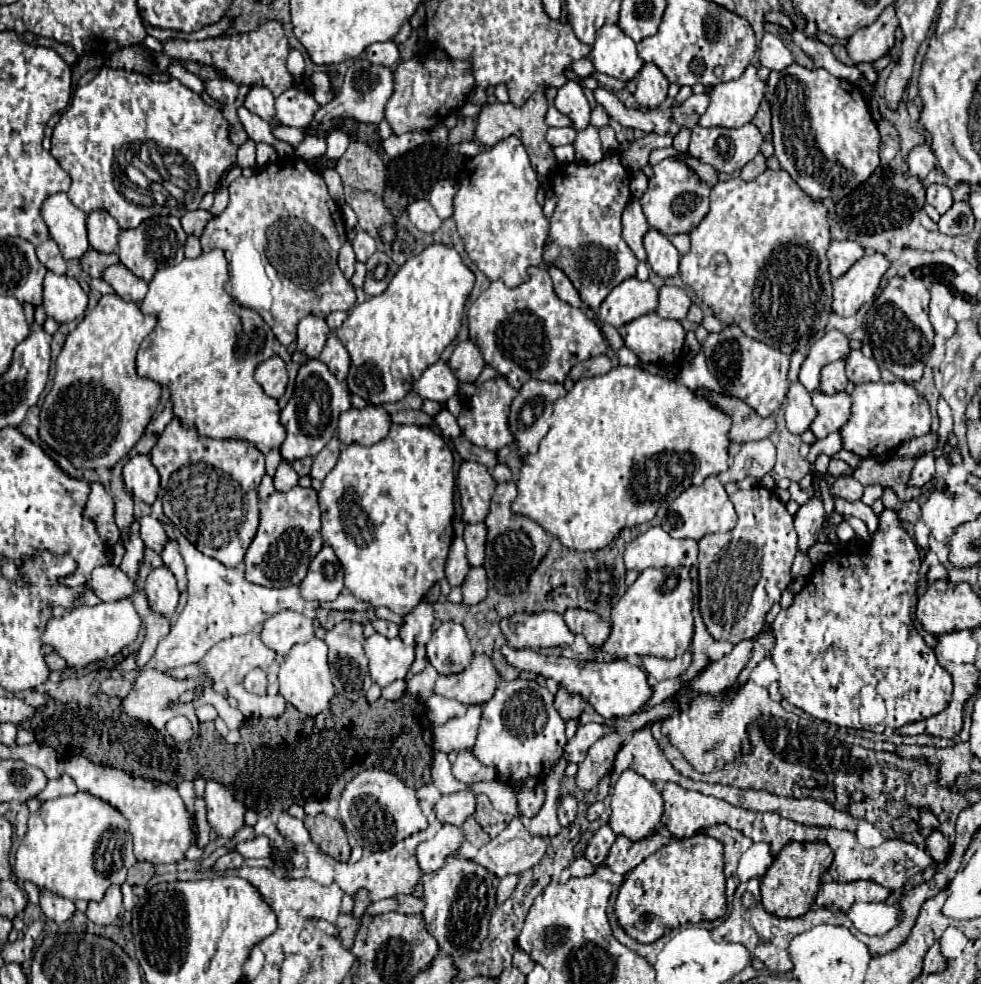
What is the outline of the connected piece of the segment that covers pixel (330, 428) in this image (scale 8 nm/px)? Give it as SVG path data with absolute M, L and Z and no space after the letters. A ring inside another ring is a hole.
M311 359L309 363L301 365L293 397L289 399L287 407L281 411L281 425L287 431L287 439L279 447L279 453L285 461L293 463L297 459L315 457L331 441L331 437L337 433L339 415L351 409L349 391L345 391L345 389L347 389L345 383L337 381L335 375L329 373L325 363L321 363L319 359ZM309 401L315 401L315 425L311 425L307 419Z

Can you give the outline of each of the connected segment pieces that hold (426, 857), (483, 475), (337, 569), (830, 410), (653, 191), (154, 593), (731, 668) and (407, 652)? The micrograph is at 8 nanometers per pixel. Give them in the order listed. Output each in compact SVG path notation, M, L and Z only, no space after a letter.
M445 824L433 839L417 847L417 863L425 873L433 873L445 863L447 857L455 855L463 843L463 831L459 827Z
M465 461L459 469L457 479L461 507L463 507L463 521L465 523L479 523L489 513L491 495L495 491L495 481L489 475L487 467L481 463Z
M329 545L311 561L307 577L299 583L301 595L307 601L335 601L343 591L343 567Z
M823 391L813 393L813 405L817 407L819 415L811 423L811 431L817 439L827 437L829 433L839 431L851 417L851 397L841 391L837 395L827 395Z
M663 159L653 167L649 187L641 197L641 207L651 229L657 229L665 237L679 233L691 233L703 217L709 213L709 185L705 185L687 165L675 159Z
M157 567L149 573L145 583L145 593L147 593L149 609L153 613L163 615L165 619L177 613L179 589L177 589L175 575L167 567Z
M757 637L751 639L743 639L741 643L737 643L733 647L733 651L729 655L725 655L719 661L709 663L709 667L703 671L703 675L697 679L697 683L693 683L693 693L721 693L725 689L729 689L739 673L745 669L745 665L751 659L751 651L753 651L753 643Z
M375 633L365 641L365 655L369 659L371 679L385 687L395 679L405 679L415 659L415 647L405 645L399 637L387 639Z

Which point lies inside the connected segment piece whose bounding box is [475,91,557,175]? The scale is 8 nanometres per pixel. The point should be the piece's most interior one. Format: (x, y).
(498, 121)

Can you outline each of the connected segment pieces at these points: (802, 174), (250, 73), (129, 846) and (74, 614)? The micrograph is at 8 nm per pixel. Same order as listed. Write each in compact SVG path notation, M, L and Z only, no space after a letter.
M797 63L785 67L783 71L771 71L767 79L765 99L773 113L773 147L775 157L799 187L815 199L843 199L857 185L861 185L879 167L879 129L871 119L865 99L859 89L843 79L833 77L825 69L805 69Z
M263 21L255 31L237 33L229 37L205 39L205 41L187 41L187 39L169 39L163 49L171 59L187 59L201 65L209 65L219 71L225 79L231 79L237 85L257 85L267 87L275 97L293 87L293 77L285 67L289 43L279 21Z
M77 791L75 795L57 797L49 803L43 803L37 813L29 817L29 829L23 837L17 853L15 853L15 867L13 875L21 881L33 881L39 889L49 889L61 897L71 901L85 899L85 901L101 901L109 885L121 885L127 879L129 867L135 863L133 855L133 841L129 831L129 821L107 801Z
M125 597L111 603L99 603L95 607L77 607L73 611L67 611L63 619L51 619L43 631L41 641L45 645L53 645L55 651L71 667L85 667L93 661L113 657L121 653L123 647L129 647L131 643L135 643L141 627L143 627L143 621L135 611L133 601Z

